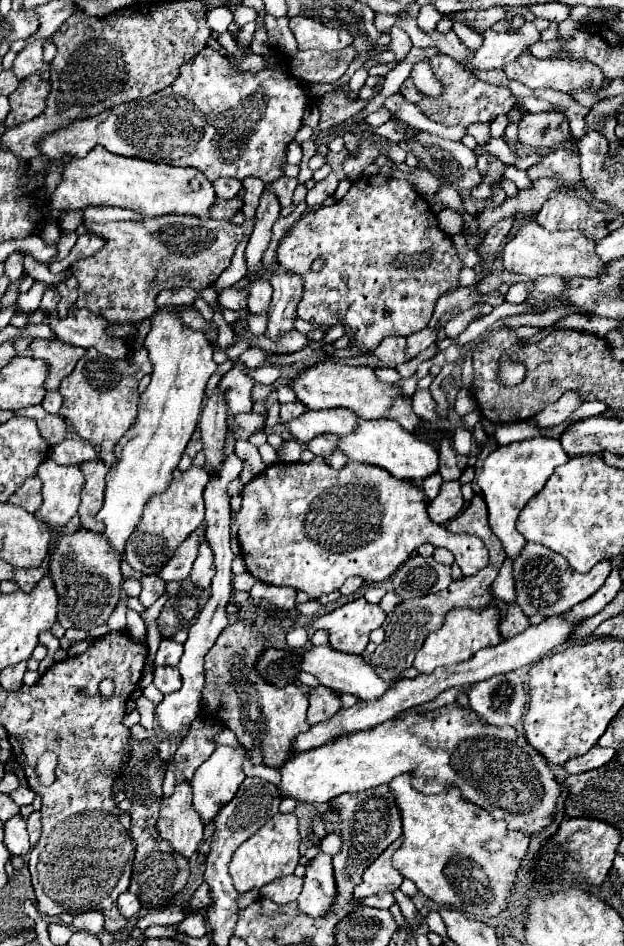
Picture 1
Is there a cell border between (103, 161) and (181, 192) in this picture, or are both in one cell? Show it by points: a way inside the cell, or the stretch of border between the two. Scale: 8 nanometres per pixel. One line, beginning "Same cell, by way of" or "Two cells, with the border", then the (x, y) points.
Same cell, by way of (138, 188)

